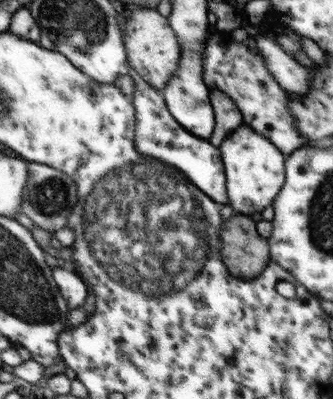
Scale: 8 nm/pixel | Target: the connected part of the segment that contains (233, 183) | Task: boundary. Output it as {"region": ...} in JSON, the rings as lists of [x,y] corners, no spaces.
{"region":[[[246,125],[240,126],[222,141],[218,150],[224,164],[229,205],[236,214],[251,217],[254,213],[261,213],[268,205],[272,205],[285,182],[286,155],[274,143]]]}

